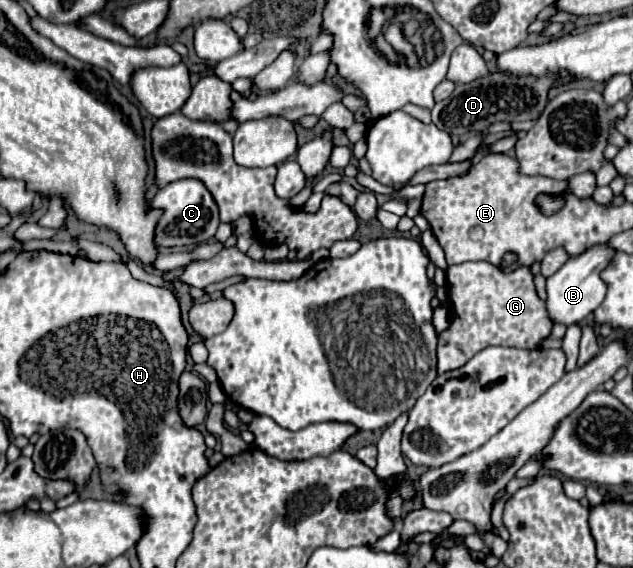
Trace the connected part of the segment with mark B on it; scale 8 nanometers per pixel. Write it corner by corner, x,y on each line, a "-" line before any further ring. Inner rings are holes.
595,244
589,250
585,250
583,254
569,258
561,270
557,270
553,276
547,278
545,306
547,306
547,314
549,314
551,322
565,324
565,326
579,324
603,302
607,286
599,278
599,272
609,264
611,258
613,258
613,250
607,244

